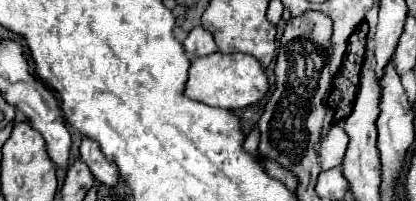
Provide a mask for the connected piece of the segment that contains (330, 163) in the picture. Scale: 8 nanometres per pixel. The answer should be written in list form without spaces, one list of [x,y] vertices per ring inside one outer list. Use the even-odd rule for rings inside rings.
[[[330,126],[326,136],[320,140],[320,146],[318,146],[320,168],[330,170],[330,168],[340,166],[342,158],[344,158],[344,152],[346,152],[346,146],[348,146],[346,132],[338,126]]]

